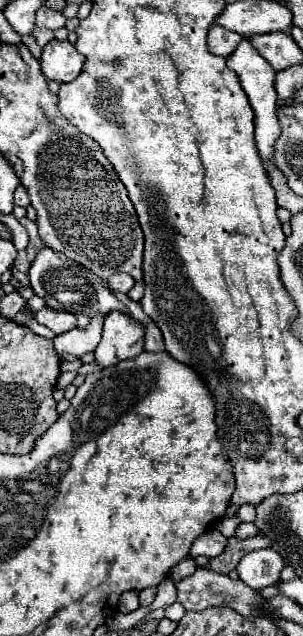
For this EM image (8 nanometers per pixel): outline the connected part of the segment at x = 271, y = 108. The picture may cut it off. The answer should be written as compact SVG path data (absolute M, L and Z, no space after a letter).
M248 37L242 39L242 43L238 45L238 49L226 59L226 65L228 69L232 69L248 99L250 99L250 105L254 109L254 123L256 123L256 147L260 151L260 155L268 161L272 161L274 157L274 141L278 139L280 135L280 125L278 125L278 117L276 117L276 109L278 109L278 95L276 95L276 89L274 89L274 77L276 77L276 71L270 67L270 63L266 63L266 59L262 59L258 55L258 51L254 51L254 47L248 43Z

